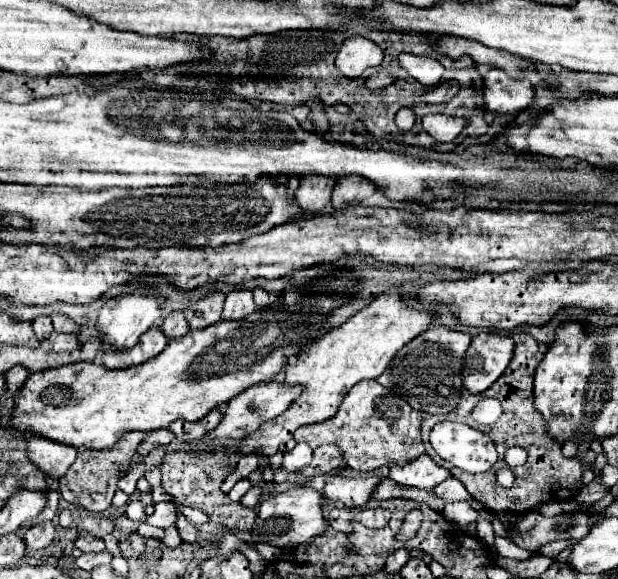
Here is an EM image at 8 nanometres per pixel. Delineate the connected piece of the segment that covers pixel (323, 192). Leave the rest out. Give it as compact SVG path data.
M315 174L301 178L301 186L295 194L297 204L305 212L321 212L327 206L327 202L331 200L331 192L333 192L335 182L337 182L335 178L315 176Z

